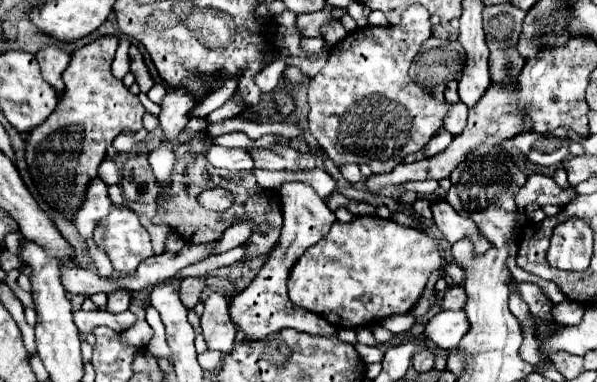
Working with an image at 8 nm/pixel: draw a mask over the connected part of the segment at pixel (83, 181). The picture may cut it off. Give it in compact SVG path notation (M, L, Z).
M101 37L75 49L69 67L63 71L65 89L59 91L55 111L39 127L25 133L25 161L35 181L35 189L49 207L55 207L69 217L83 205L87 187L97 177L97 167L105 159L107 147L113 143L115 135L125 129L139 131L143 127L143 105L111 75L117 43L117 37Z

